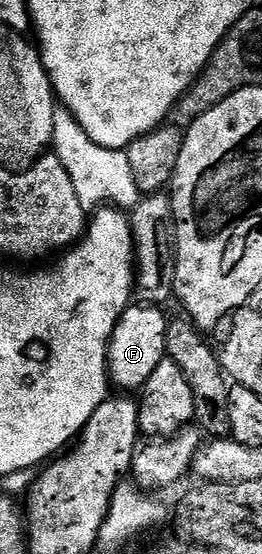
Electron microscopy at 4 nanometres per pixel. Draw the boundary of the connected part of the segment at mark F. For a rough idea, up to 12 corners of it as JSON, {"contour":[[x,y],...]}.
{"contour":[[130,304],[109,340],[109,376],[139,391],[166,360],[170,318]]}

